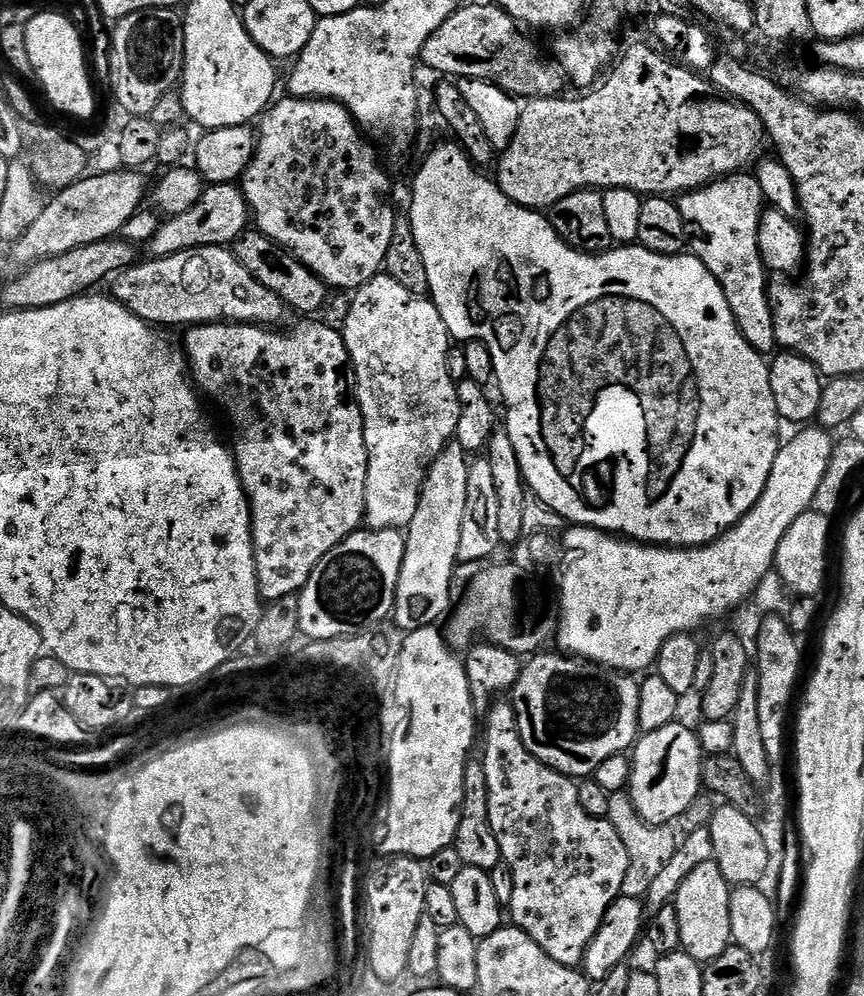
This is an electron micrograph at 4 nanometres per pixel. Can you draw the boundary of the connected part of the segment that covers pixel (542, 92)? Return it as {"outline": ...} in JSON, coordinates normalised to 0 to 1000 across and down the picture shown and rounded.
{"outline":[[[565,2],[565,4],[542,4],[538,6],[529,7],[525,14],[521,14],[521,18],[516,18],[516,22],[512,22],[512,26],[507,26],[507,30],[502,30],[502,34],[498,34],[498,38],[493,38],[493,46],[488,46],[486,51],[485,63],[491,64],[500,72],[510,72],[508,75],[514,78],[531,78],[532,80],[565,80],[568,84],[574,84],[582,90],[588,92],[593,96],[598,98],[610,98],[611,100],[628,100],[631,98],[644,98],[649,95],[648,92],[652,88],[655,88],[654,81],[650,79],[649,73],[645,71],[638,63],[637,65],[630,61],[630,56],[623,49],[616,48],[616,44],[605,36],[603,25],[598,21],[594,20],[591,16],[581,8],[574,7],[573,3]]]}

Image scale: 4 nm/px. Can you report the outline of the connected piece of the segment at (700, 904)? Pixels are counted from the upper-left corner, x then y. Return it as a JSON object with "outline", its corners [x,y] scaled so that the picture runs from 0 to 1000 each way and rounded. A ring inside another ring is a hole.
{"outline":[[[828,863],[813,866],[794,879],[780,903],[785,918],[785,934],[789,934],[788,953],[804,964],[818,966],[831,962],[847,948],[845,934],[845,902],[847,892]]]}

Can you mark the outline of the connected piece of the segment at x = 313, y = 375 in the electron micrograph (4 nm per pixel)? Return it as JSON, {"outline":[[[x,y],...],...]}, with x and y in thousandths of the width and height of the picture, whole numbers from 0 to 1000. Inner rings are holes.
{"outline":[[[256,323],[253,325],[228,325],[219,328],[218,333],[213,337],[213,353],[215,358],[215,369],[220,374],[220,381],[228,391],[237,399],[242,398],[250,406],[256,406],[259,409],[262,417],[269,421],[269,434],[273,439],[266,442],[266,453],[273,460],[273,475],[278,478],[278,483],[282,489],[282,498],[287,502],[287,511],[292,513],[292,547],[294,548],[294,564],[296,565],[296,575],[299,576],[299,592],[301,593],[302,603],[316,604],[326,602],[332,598],[343,598],[354,588],[354,584],[359,580],[359,576],[363,576],[363,568],[368,568],[368,564],[373,564],[373,560],[377,556],[382,556],[382,552],[387,552],[387,548],[392,546],[402,540],[406,534],[413,533],[422,525],[421,509],[424,508],[424,476],[426,475],[426,449],[424,448],[424,440],[421,439],[421,417],[417,415],[417,406],[412,402],[410,393],[410,374],[407,372],[407,360],[398,346],[398,338],[392,332],[389,333],[380,325],[347,325],[344,329],[338,329],[334,333],[324,333],[329,331],[316,331],[310,327],[302,327],[299,325],[266,325]]]}

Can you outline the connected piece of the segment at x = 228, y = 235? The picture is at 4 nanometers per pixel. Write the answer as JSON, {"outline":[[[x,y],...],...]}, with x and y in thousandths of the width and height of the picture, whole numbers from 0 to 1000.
{"outline":[[[272,184],[241,185],[236,190],[234,199],[225,203],[220,211],[205,217],[196,217],[185,226],[185,230],[171,242],[170,252],[177,258],[196,257],[226,249],[238,247],[266,247],[279,235],[288,232],[289,214],[285,199],[278,194]]]}

